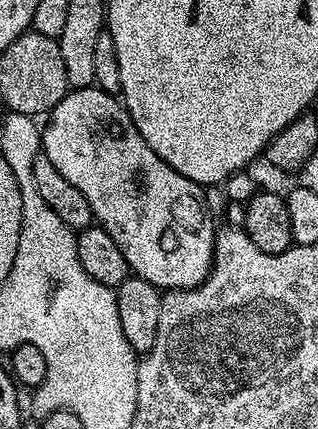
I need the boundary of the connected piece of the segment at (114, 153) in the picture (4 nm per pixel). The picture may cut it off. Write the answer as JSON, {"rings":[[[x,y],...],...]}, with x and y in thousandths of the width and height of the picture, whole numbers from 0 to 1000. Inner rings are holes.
{"rings":[[[308,198],[214,210],[160,256],[148,280],[148,298],[142,291],[129,305],[132,359],[167,375],[179,403],[192,403],[217,431],[267,450],[267,469],[280,469],[296,517],[368,562],[415,634],[484,669],[525,678],[588,678],[597,669],[629,669],[664,639],[682,555],[682,527],[638,476],[642,438],[594,422],[594,413],[557,403],[557,394],[494,366],[494,357],[469,347],[456,319],[443,319],[384,238],[352,214]]]}

